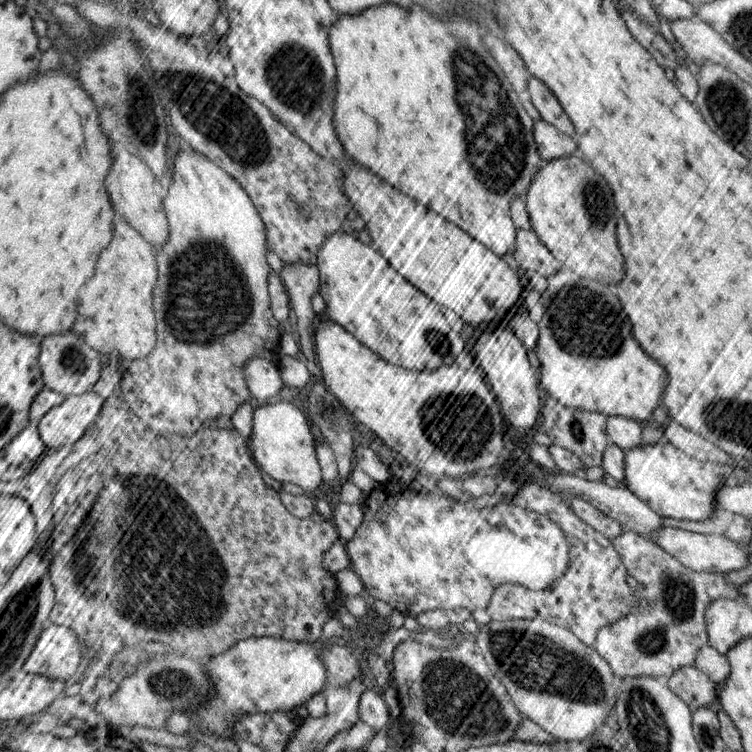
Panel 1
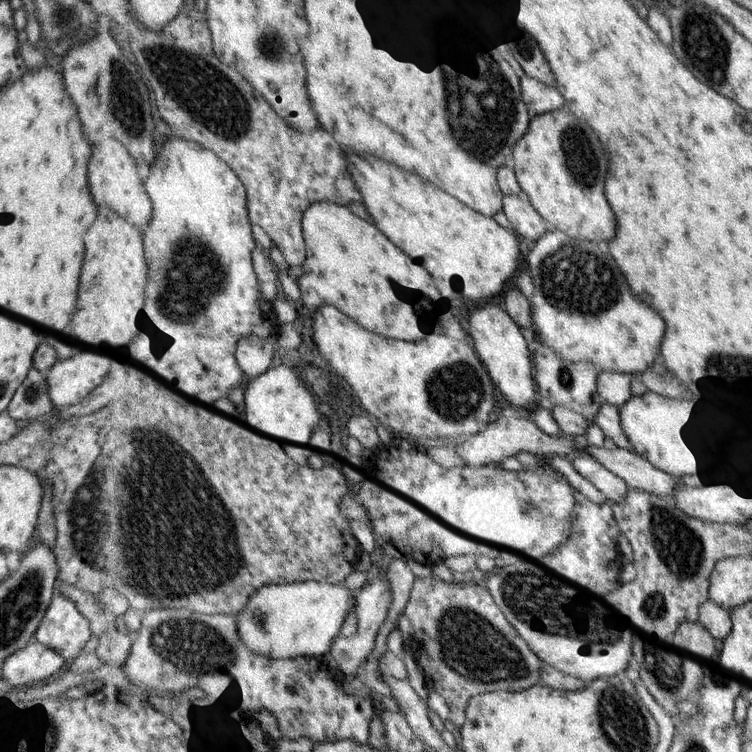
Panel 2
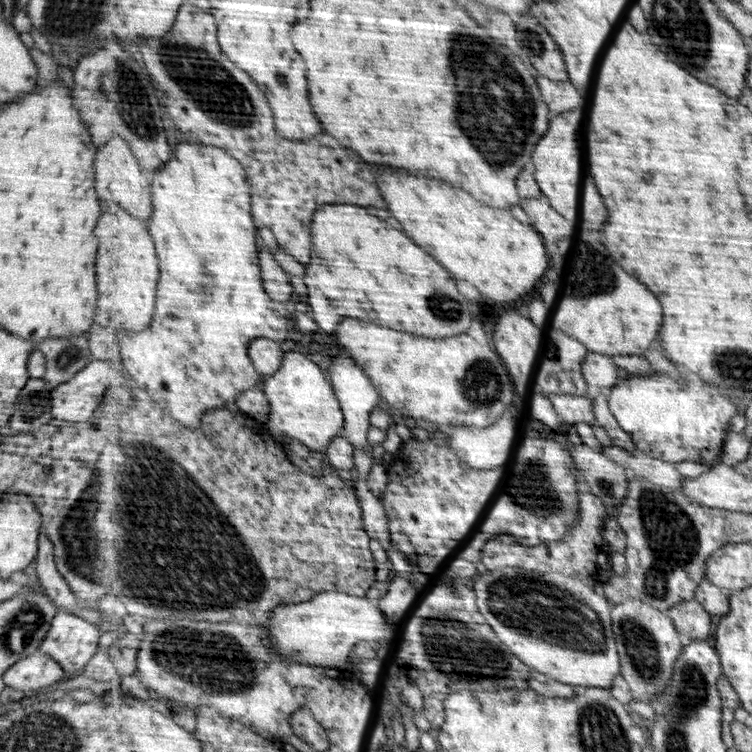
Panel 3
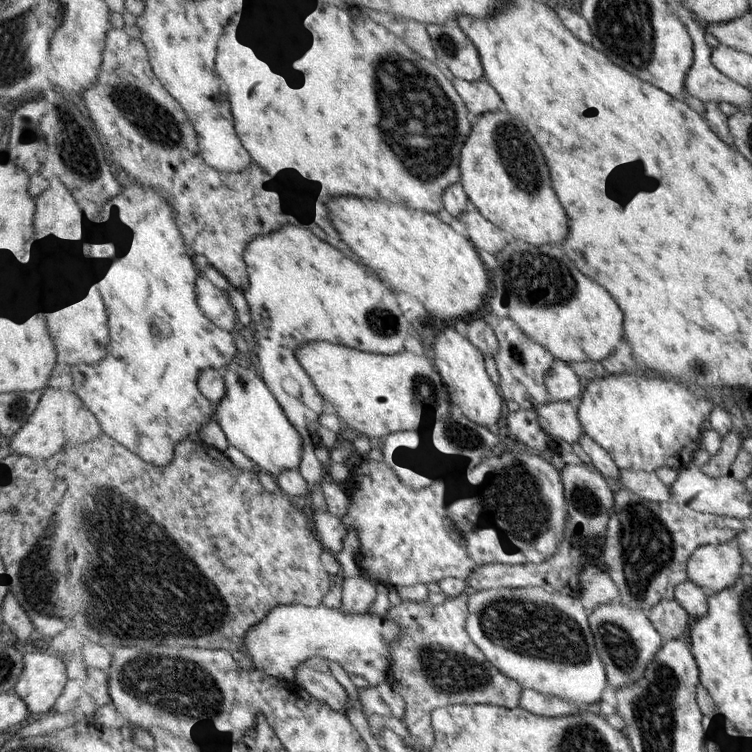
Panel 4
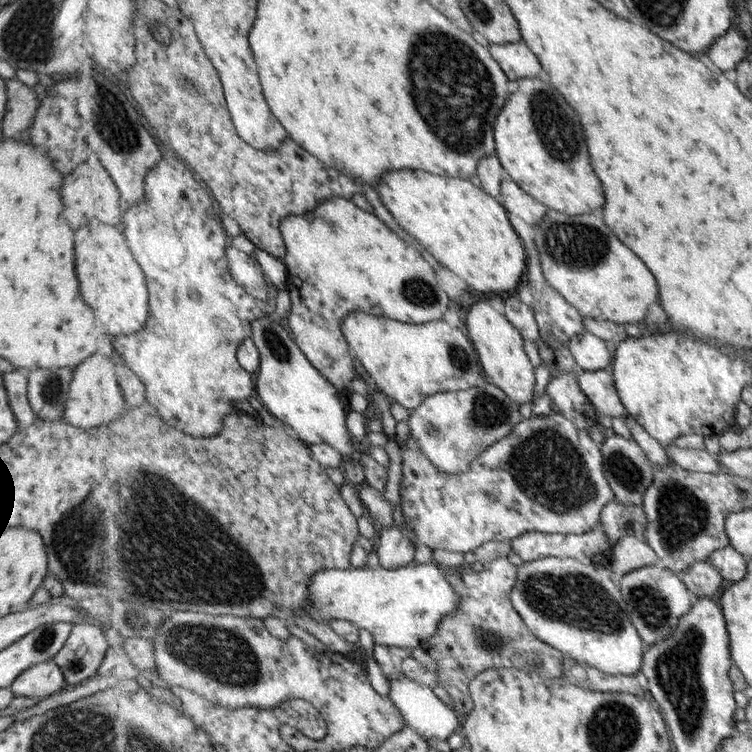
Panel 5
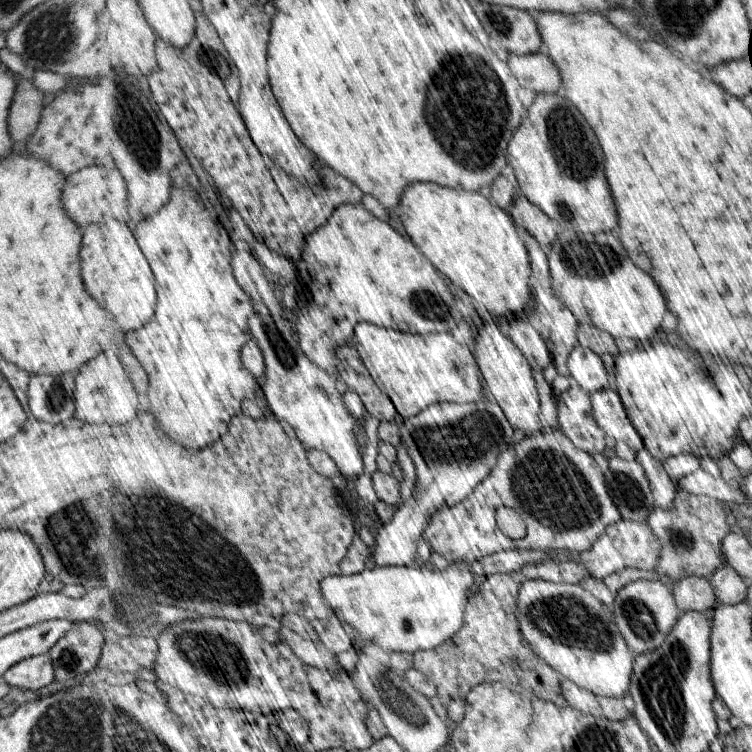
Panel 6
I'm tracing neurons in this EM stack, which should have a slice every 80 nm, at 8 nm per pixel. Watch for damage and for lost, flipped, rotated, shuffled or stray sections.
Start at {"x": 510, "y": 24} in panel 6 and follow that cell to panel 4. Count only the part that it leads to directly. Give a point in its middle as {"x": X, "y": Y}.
{"x": 454, "y": 49}

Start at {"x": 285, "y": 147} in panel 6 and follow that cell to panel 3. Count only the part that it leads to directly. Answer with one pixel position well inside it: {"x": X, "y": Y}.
{"x": 256, "y": 5}

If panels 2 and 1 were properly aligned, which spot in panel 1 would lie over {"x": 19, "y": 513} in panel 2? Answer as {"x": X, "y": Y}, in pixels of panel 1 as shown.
{"x": 13, "y": 550}

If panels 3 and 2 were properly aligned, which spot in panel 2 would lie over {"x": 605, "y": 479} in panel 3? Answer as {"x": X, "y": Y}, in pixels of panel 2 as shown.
{"x": 617, "y": 490}

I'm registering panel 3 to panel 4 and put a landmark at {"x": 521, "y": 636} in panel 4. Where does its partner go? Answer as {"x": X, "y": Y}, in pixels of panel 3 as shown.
{"x": 538, "y": 619}

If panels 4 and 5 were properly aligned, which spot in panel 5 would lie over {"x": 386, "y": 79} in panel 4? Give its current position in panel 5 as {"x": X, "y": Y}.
{"x": 424, "y": 49}

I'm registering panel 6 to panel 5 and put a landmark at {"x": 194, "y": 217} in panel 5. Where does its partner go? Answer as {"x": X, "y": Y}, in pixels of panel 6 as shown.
{"x": 208, "y": 217}

